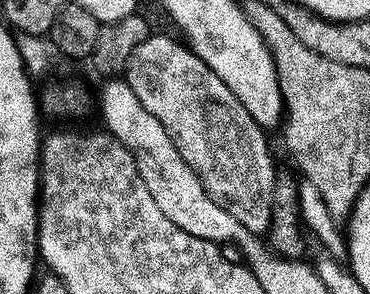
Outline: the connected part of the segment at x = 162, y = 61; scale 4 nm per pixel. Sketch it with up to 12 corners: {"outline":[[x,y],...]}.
{"outline":[[181,39],[124,79],[212,202],[249,232],[274,209],[263,129]]}

